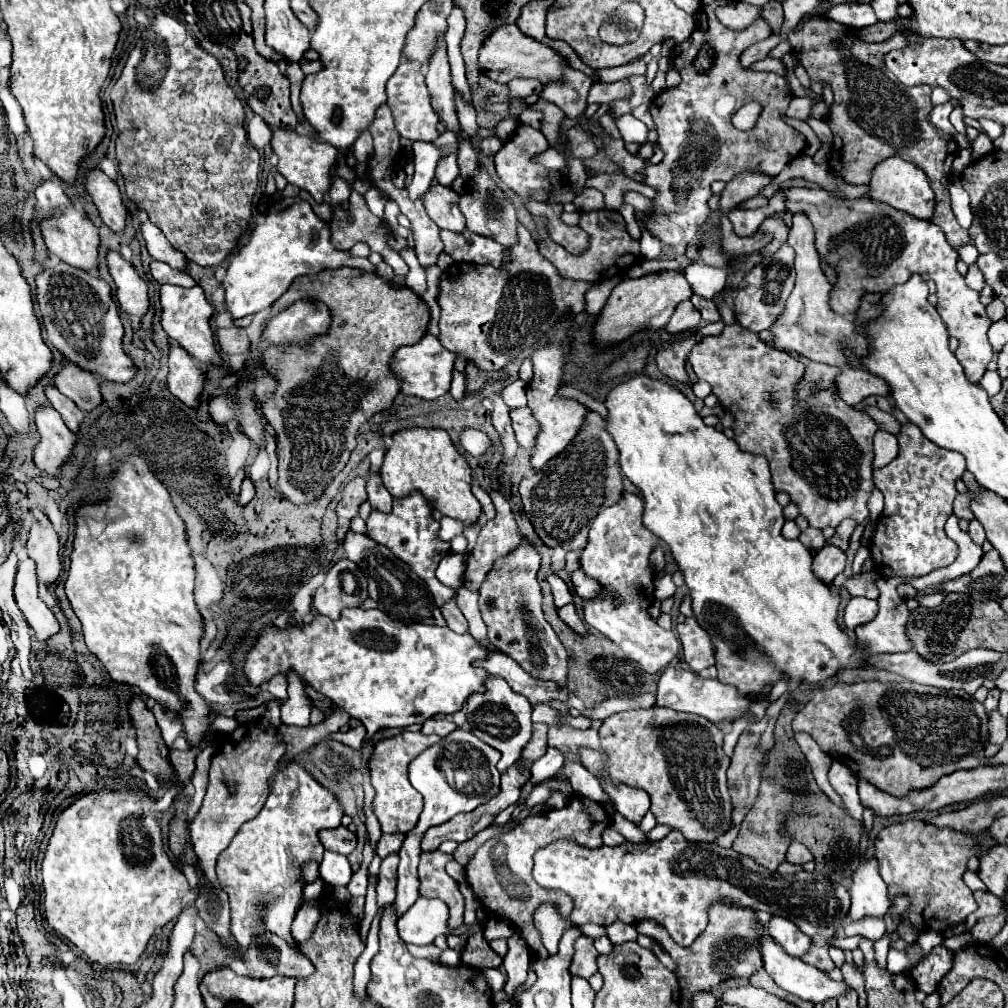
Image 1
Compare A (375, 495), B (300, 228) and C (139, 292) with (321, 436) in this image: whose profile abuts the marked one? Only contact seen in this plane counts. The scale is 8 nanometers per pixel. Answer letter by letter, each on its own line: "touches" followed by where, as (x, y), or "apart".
A: apart
B: touches (319, 270)
C: apart

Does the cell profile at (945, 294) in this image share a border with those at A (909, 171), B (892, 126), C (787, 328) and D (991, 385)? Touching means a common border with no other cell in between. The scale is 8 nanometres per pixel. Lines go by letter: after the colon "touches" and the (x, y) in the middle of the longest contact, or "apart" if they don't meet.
A: touches (897, 209)
B: touches (944, 234)
C: touches (813, 229)
D: touches (982, 375)

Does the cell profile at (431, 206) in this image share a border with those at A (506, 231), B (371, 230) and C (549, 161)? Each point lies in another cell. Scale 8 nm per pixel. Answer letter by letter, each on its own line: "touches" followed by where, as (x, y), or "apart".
A: touches (462, 213)
B: apart
C: apart

